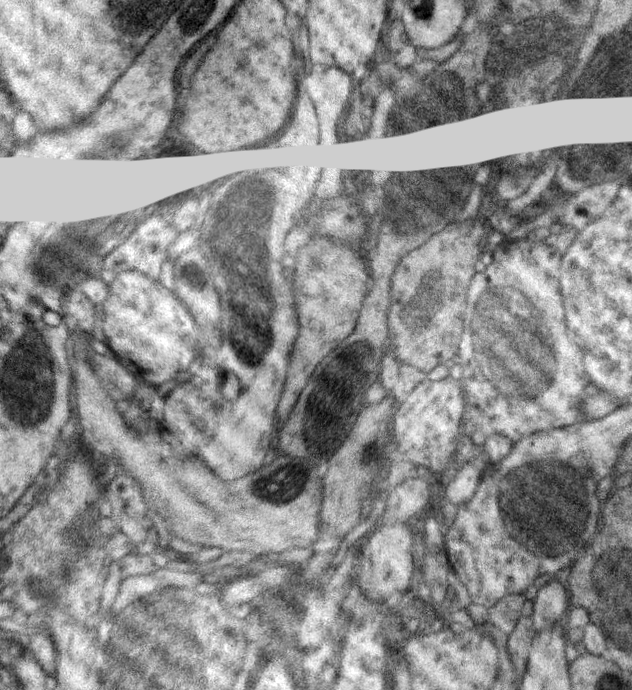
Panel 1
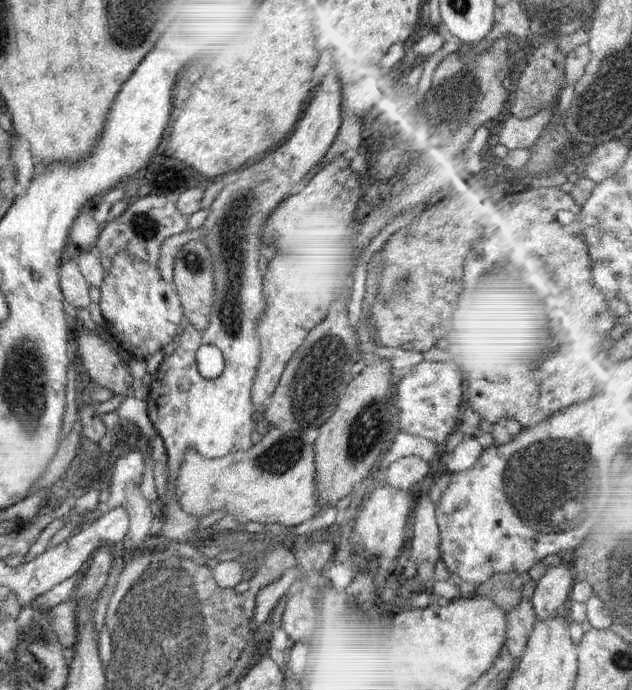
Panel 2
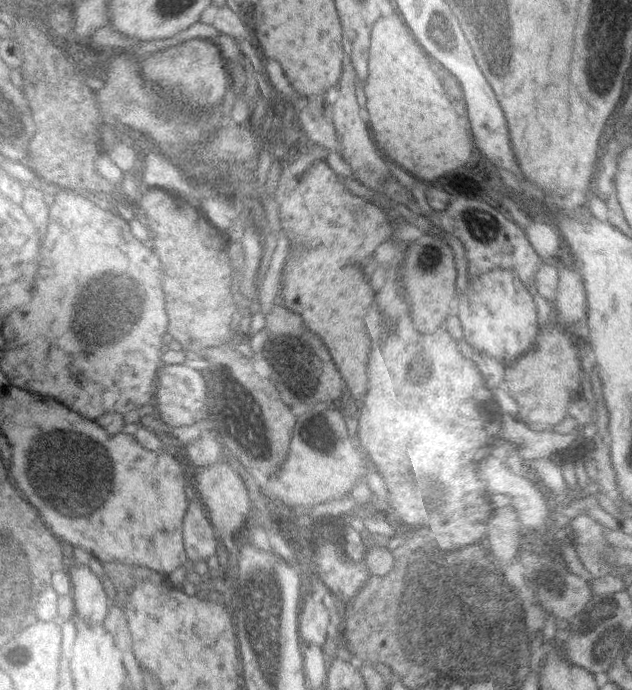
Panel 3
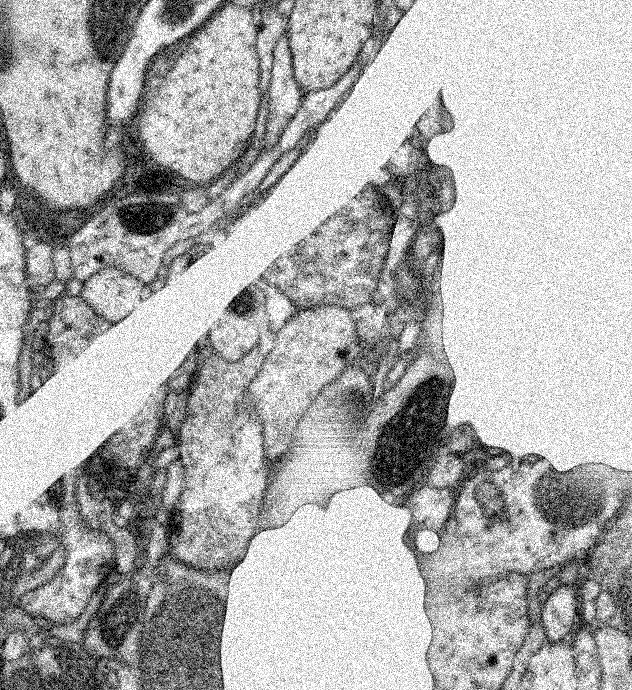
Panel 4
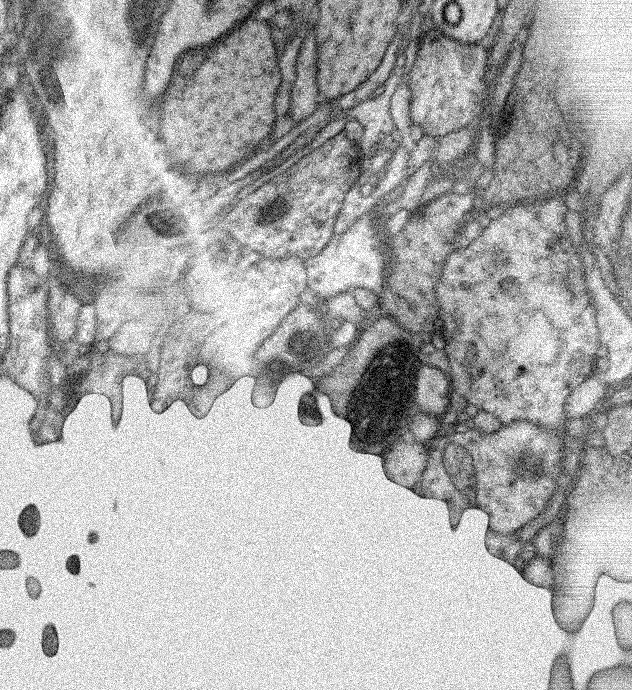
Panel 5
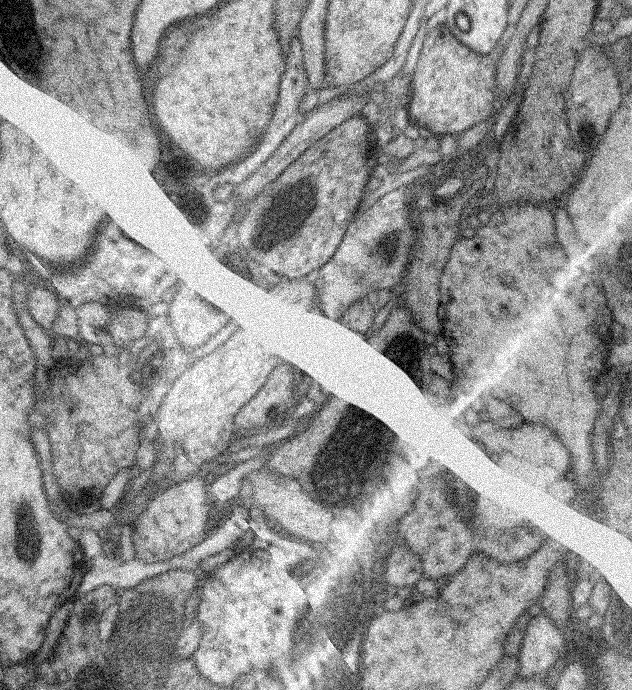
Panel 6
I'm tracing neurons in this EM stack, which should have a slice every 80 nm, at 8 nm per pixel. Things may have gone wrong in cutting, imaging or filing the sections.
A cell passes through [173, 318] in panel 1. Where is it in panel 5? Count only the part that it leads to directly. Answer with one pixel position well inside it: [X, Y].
[139, 337]

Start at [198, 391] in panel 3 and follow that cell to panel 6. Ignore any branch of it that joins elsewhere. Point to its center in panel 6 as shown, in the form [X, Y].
[437, 400]

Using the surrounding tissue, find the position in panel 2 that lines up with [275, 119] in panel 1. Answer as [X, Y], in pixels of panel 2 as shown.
[286, 129]

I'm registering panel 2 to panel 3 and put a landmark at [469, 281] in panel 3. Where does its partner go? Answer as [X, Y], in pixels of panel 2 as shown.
[163, 284]

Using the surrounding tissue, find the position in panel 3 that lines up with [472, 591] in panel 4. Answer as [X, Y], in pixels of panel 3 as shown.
[176, 587]

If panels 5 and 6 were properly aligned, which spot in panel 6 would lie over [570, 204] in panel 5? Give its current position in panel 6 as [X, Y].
[561, 205]

